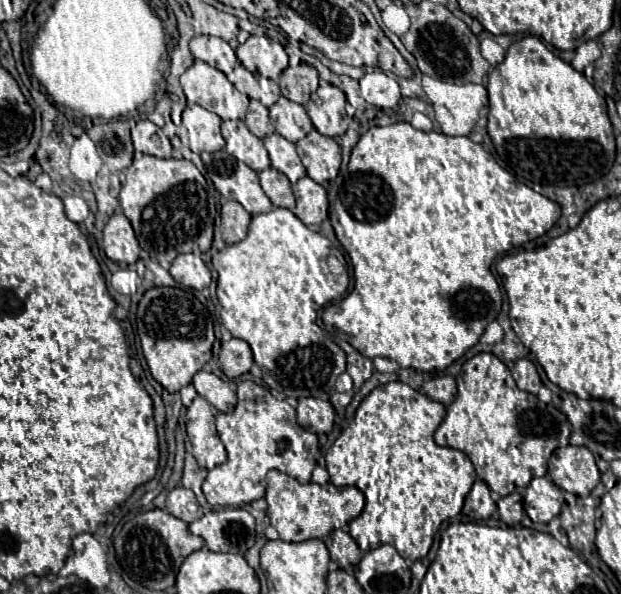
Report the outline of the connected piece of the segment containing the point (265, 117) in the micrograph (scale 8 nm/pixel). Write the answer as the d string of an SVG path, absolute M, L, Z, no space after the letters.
M255 99L249 105L249 113L245 117L245 125L247 125L247 129L253 135L257 135L261 139L267 137L267 135L271 135L275 131L273 125L271 125L271 121L269 121L269 109L265 105L261 105L259 101L255 101Z

